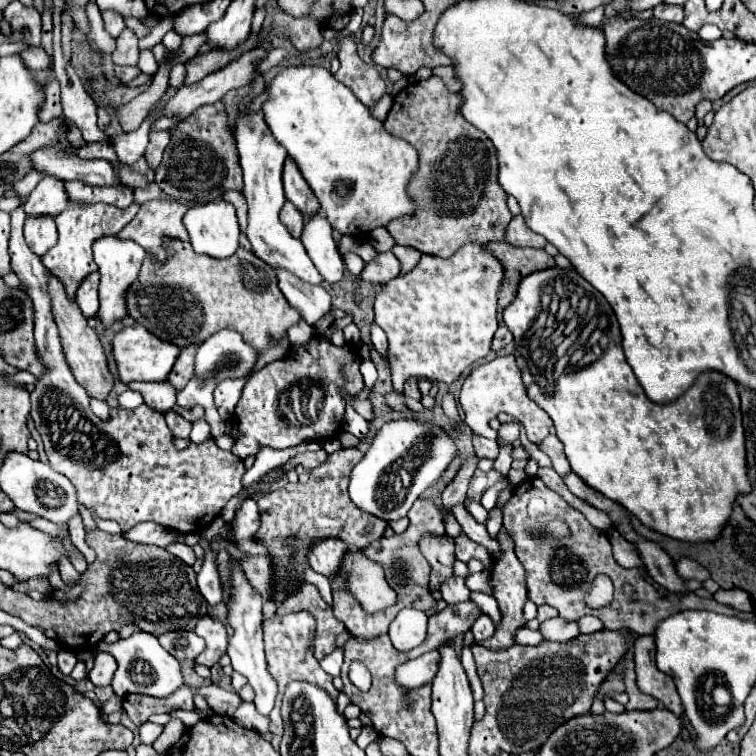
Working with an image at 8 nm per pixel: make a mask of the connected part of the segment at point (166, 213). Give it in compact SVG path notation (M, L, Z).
M146 201L134 221L118 233L118 239L132 239L146 253L150 253L158 263L166 263L168 253L164 249L164 239L180 239L188 241L186 227L182 225L182 217L186 207L176 201Z

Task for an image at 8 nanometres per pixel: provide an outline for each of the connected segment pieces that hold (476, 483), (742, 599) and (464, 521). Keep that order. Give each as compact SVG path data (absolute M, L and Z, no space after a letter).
M476 469L476 471L474 471L474 477L472 477L472 481L470 481L468 497L478 501L478 499L480 499L480 495L484 493L484 489L492 487L496 481L502 481L502 479L504 479L504 477L502 477L500 473L496 473L494 469L492 469L492 471L488 471L488 473L484 473L484 471Z
M720 589L720 591L714 593L714 599L718 603L722 603L722 605L728 605L728 607L736 609L736 611L750 611L752 609L752 603L750 603L748 593L746 591L740 591L740 589L734 589L734 591L732 589L730 591Z
M462 503L452 507L452 515L454 515L456 521L462 525L462 531L464 531L472 541L484 545L484 547L490 551L492 557L496 557L496 555L500 553L500 545L498 545L498 541L496 541L496 539L490 539L490 535L486 533L486 527L484 527L482 523L478 523L478 521L464 509Z

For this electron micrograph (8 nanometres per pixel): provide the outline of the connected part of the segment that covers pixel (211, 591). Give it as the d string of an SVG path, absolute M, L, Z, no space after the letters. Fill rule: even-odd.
M210 549L204 553L204 563L202 563L202 569L198 573L198 591L204 595L204 599L210 603L210 605L216 605L224 599L224 593L222 593L222 585L218 581L218 569L216 569L216 553Z

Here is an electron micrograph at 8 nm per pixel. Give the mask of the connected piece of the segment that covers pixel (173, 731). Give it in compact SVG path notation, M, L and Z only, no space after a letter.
M178 718L172 720L164 726L164 730L160 737L153 743L153 747L157 753L167 753L168 749L175 745L182 735L187 731L187 727Z

